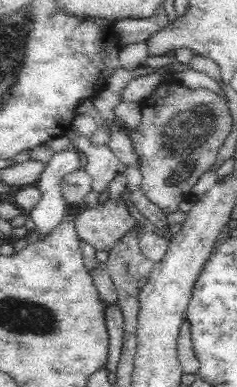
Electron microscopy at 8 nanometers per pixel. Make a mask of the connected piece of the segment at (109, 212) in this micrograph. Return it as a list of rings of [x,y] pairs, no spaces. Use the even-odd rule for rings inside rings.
[[[121,198],[107,199],[105,204],[84,208],[75,218],[75,230],[80,240],[105,252],[109,252],[127,232],[135,230],[135,226],[137,222],[129,216]]]

